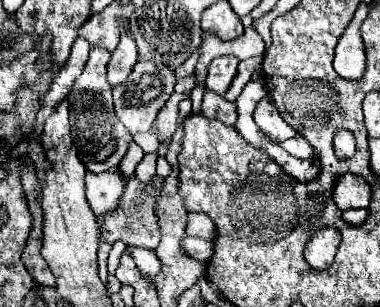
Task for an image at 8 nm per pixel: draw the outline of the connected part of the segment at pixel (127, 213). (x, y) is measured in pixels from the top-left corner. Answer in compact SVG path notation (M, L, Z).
M130 178L126 182L124 188L124 196L120 200L120 206L114 208L114 212L110 214L100 214L98 218L98 228L100 228L100 238L106 242L116 242L122 240L126 244L132 246L142 246L142 248L150 248L156 250L158 242L160 242L160 226L158 226L158 216L156 216L156 194L154 194L156 186L150 188L140 188L140 184Z

